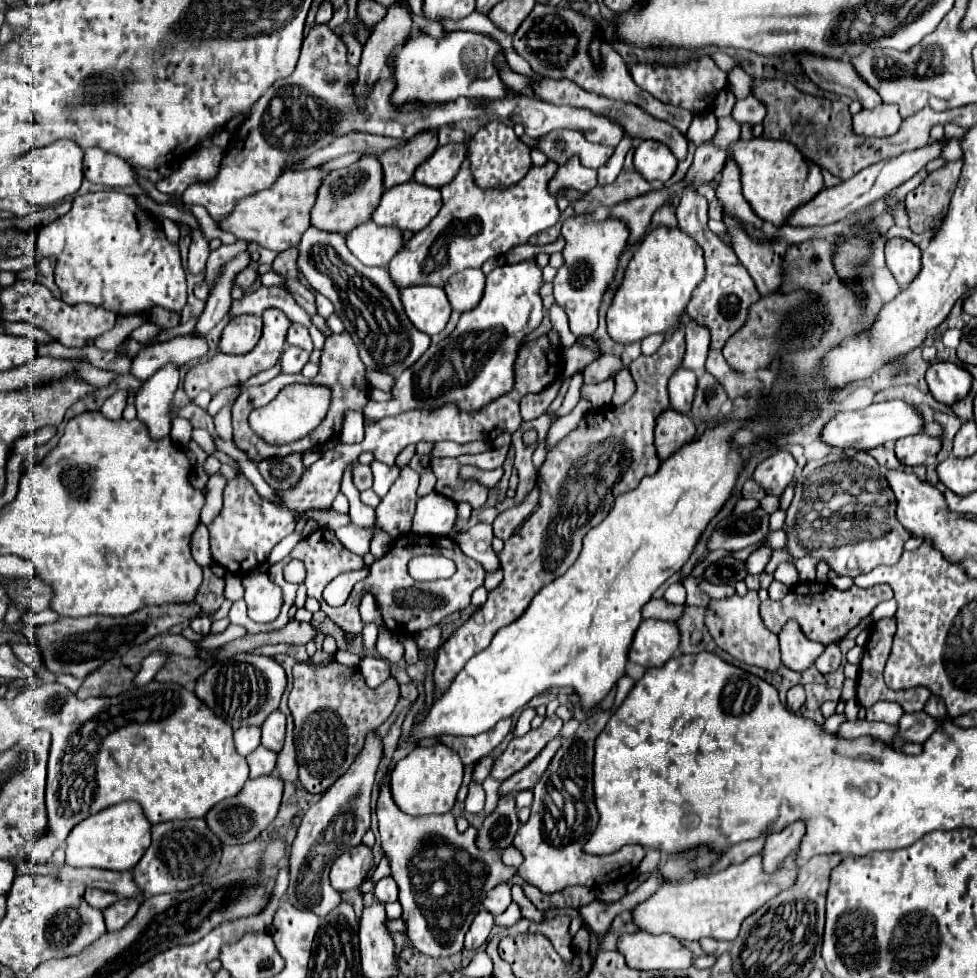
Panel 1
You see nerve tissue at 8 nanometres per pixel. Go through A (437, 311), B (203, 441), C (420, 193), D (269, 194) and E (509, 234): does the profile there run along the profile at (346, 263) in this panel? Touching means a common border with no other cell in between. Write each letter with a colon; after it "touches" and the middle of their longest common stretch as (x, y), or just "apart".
A: touches (409, 318)
B: apart
C: apart
D: touches (303, 234)
E: touches (391, 278)

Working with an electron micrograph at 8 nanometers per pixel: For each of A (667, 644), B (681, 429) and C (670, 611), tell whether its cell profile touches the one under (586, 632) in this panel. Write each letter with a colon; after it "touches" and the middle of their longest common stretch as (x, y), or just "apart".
A: touches (631, 640)
B: touches (677, 450)
C: touches (643, 606)

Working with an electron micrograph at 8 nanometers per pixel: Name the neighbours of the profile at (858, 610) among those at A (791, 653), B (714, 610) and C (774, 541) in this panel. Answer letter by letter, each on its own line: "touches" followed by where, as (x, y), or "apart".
A: touches (802, 632)
B: touches (764, 621)
C: apart

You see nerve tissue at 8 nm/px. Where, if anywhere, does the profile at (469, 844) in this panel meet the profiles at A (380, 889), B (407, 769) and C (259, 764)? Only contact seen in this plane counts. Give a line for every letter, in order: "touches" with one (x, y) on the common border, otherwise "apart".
A: touches (397, 886)
B: touches (409, 814)
C: apart

